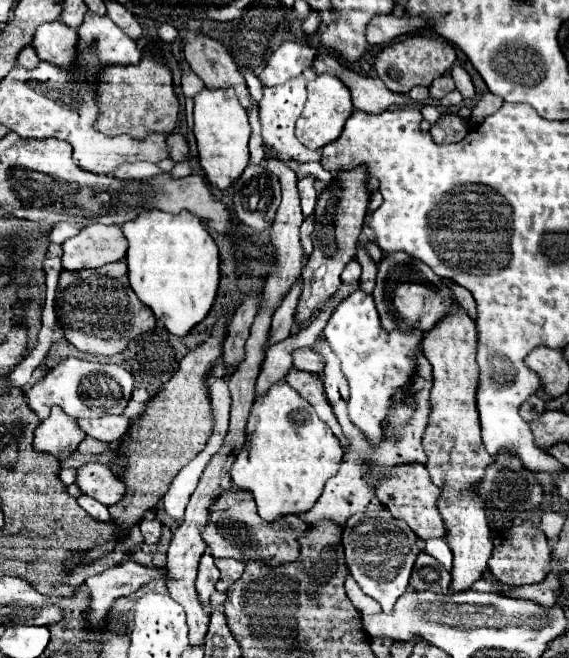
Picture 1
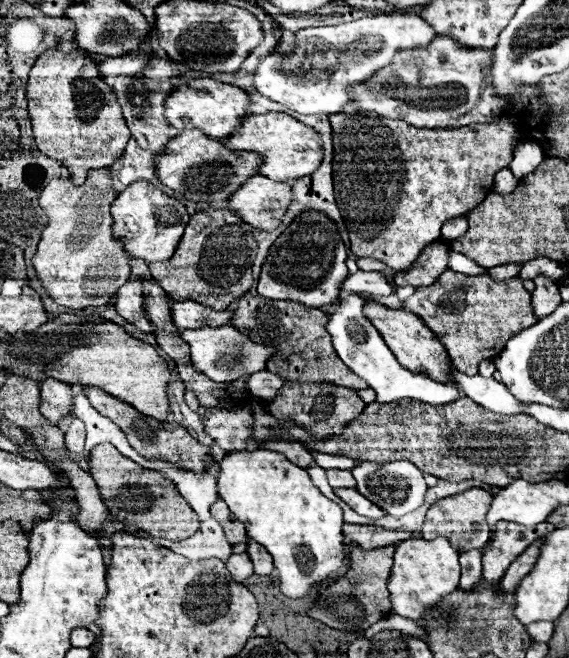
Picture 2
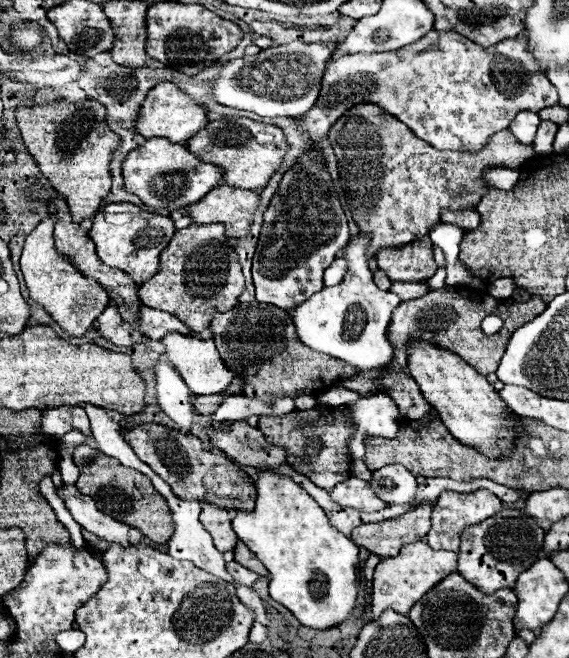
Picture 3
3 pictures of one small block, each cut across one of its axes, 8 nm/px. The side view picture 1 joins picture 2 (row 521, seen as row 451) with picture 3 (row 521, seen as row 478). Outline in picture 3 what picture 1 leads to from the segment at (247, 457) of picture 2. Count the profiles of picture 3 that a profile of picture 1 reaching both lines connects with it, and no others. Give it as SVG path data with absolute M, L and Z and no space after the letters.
M262 470L258 480L254 482L258 496L254 512L236 512L232 520L232 528L238 538L262 560L262 564L270 572L270 596L286 606L296 620L312 630L328 630L332 626L340 626L352 618L356 608L356 596L360 588L360 560L358 560L358 546L342 536L336 528L332 528L326 520L322 508L308 496L298 484L290 478L282 478L272 474L270 470Z

